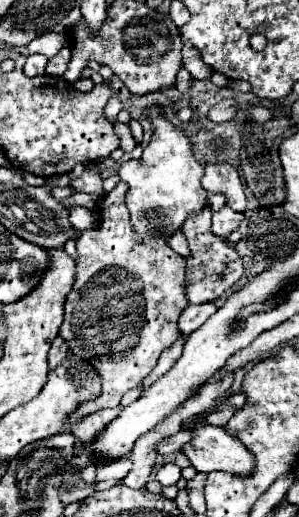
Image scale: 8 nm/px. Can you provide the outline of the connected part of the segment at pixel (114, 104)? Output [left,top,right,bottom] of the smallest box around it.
[104,93,122,122]

